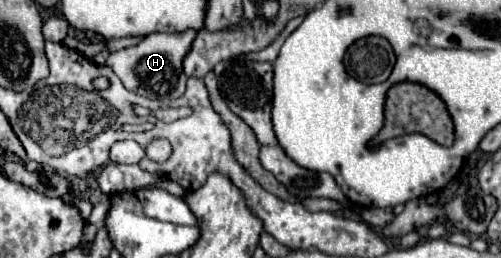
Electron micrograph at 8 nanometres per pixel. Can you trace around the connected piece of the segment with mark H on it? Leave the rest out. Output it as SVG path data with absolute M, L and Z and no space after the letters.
M185 30L179 34L149 34L137 46L117 50L107 56L107 66L117 74L123 86L139 96L169 102L179 98L185 92L187 76L183 72L183 56L189 52L189 46L195 38L195 30Z

